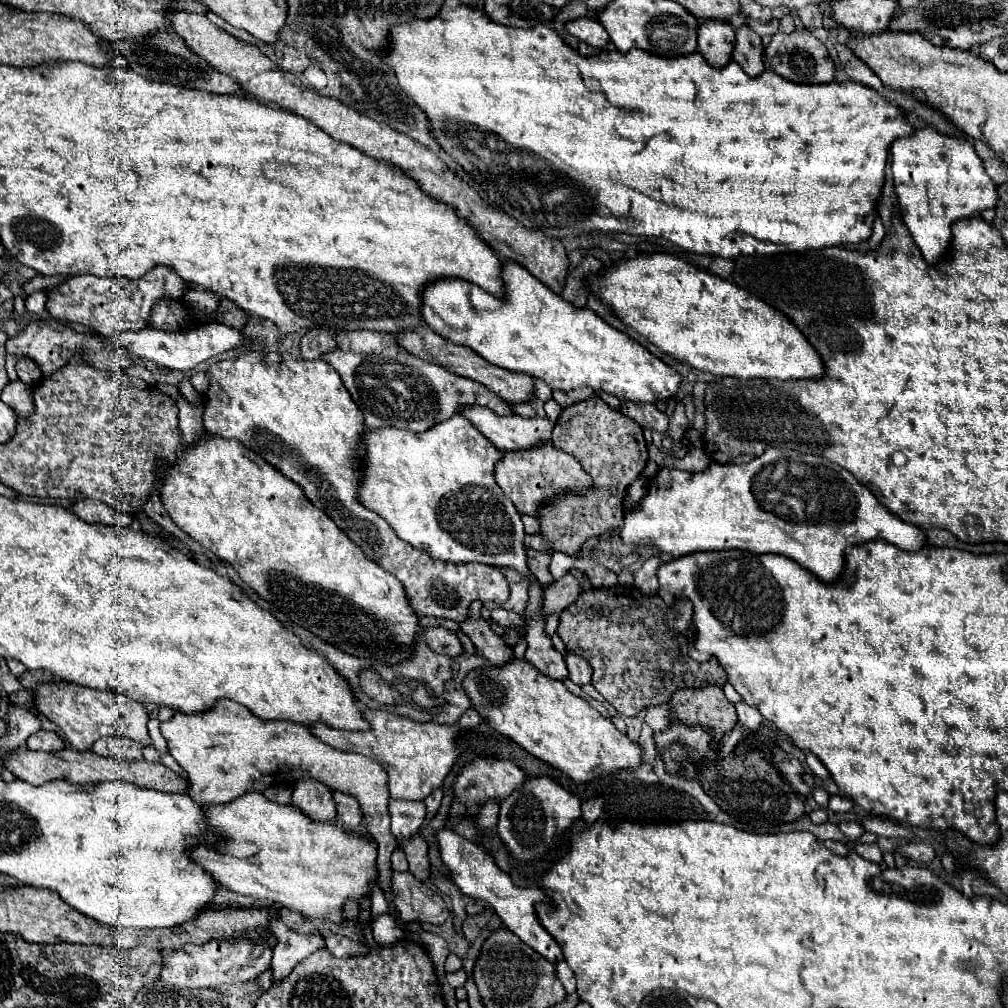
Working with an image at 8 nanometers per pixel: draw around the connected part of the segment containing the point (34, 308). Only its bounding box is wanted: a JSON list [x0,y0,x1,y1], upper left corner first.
[26,290,48,314]

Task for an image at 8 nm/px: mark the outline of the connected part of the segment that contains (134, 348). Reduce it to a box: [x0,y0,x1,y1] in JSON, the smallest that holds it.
[114,322,248,370]

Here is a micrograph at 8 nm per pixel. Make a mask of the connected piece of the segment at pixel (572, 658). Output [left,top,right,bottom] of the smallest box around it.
[564,654,592,686]

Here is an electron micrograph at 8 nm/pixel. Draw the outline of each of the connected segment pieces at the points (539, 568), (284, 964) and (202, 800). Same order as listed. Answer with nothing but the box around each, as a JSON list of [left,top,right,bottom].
[[528,548,554,586],[270,920,324,984],[160,700,396,902]]

